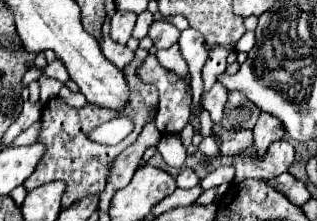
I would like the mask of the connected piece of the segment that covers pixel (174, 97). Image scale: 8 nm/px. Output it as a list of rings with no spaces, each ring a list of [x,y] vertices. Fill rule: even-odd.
[[[149,54],[138,70],[147,84],[159,90],[159,114],[155,126],[161,134],[179,134],[189,124],[191,96],[187,94],[185,82],[177,78],[171,70],[159,66],[155,55]]]

